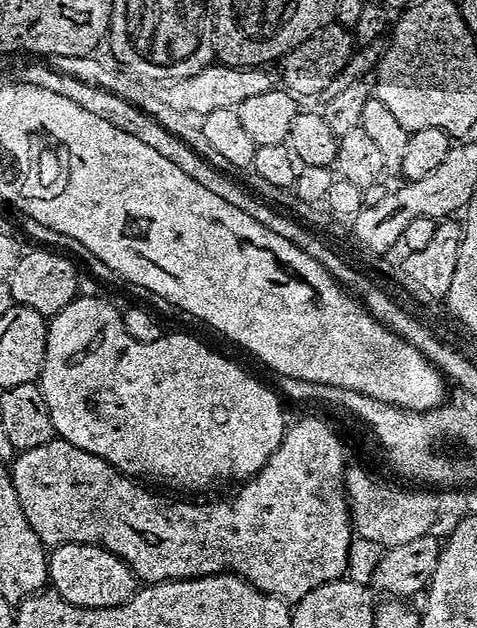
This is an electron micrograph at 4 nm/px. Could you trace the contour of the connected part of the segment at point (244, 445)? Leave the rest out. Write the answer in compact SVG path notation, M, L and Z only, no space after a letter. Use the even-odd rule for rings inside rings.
M77 296L73 302L66 304L66 308L62 308L62 312L51 315L48 322L44 367L40 373L38 385L42 396L46 396L46 408L50 408L53 431L59 437L74 444L74 448L82 448L82 452L90 452L106 460L114 469L122 471L129 478L147 480L149 483L161 482L162 485L173 486L176 490L204 490L207 486L214 485L219 478L233 478L236 484L253 478L270 460L270 456L274 456L278 444L282 444L282 436L286 429L284 410L280 407L282 398L272 386L273 391L270 387L263 386L258 379L251 378L238 363L215 354L206 343L199 342L188 334L165 333L153 342L134 340L134 336L126 332L123 313L119 309L116 311L104 298Z

